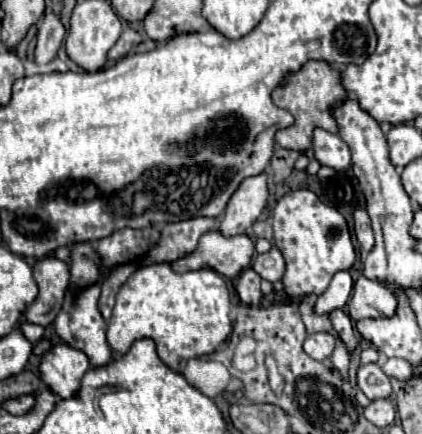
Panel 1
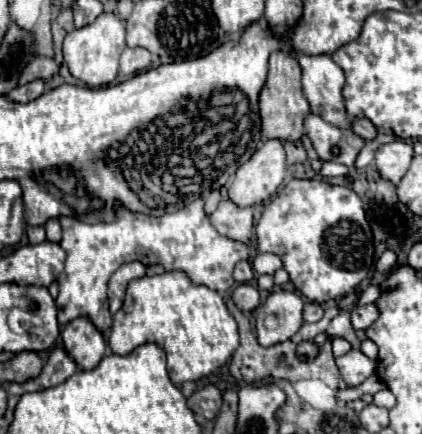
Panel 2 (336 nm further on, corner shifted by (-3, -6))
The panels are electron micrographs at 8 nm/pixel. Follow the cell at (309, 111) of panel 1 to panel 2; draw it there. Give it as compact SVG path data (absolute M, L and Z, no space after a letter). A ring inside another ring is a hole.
M274 52L270 56L268 80L260 92L260 120L262 120L262 136L264 138L278 138L284 142L296 142L304 134L304 118L310 112L308 100L302 94L300 82L300 64L288 52Z

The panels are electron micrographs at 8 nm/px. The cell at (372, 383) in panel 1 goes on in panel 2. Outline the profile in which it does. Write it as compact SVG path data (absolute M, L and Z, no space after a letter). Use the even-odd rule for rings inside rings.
M350 350L348 354L336 358L336 366L348 386L360 386L376 370L376 362L360 350Z

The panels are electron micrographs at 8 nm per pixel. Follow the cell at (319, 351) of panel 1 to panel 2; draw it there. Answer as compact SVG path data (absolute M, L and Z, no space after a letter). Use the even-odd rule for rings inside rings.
M306 340L306 342L300 342L300 344L298 344L298 350L296 350L296 352L298 352L298 356L300 356L302 360L314 360L320 350L318 350L318 346L314 346L310 340Z

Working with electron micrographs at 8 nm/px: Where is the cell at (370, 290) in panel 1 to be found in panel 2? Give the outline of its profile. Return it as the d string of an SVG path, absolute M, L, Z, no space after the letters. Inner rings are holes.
M368 304L368 306L356 306L352 310L352 326L356 330L364 330L364 326L374 324L378 318L378 308L376 304Z

